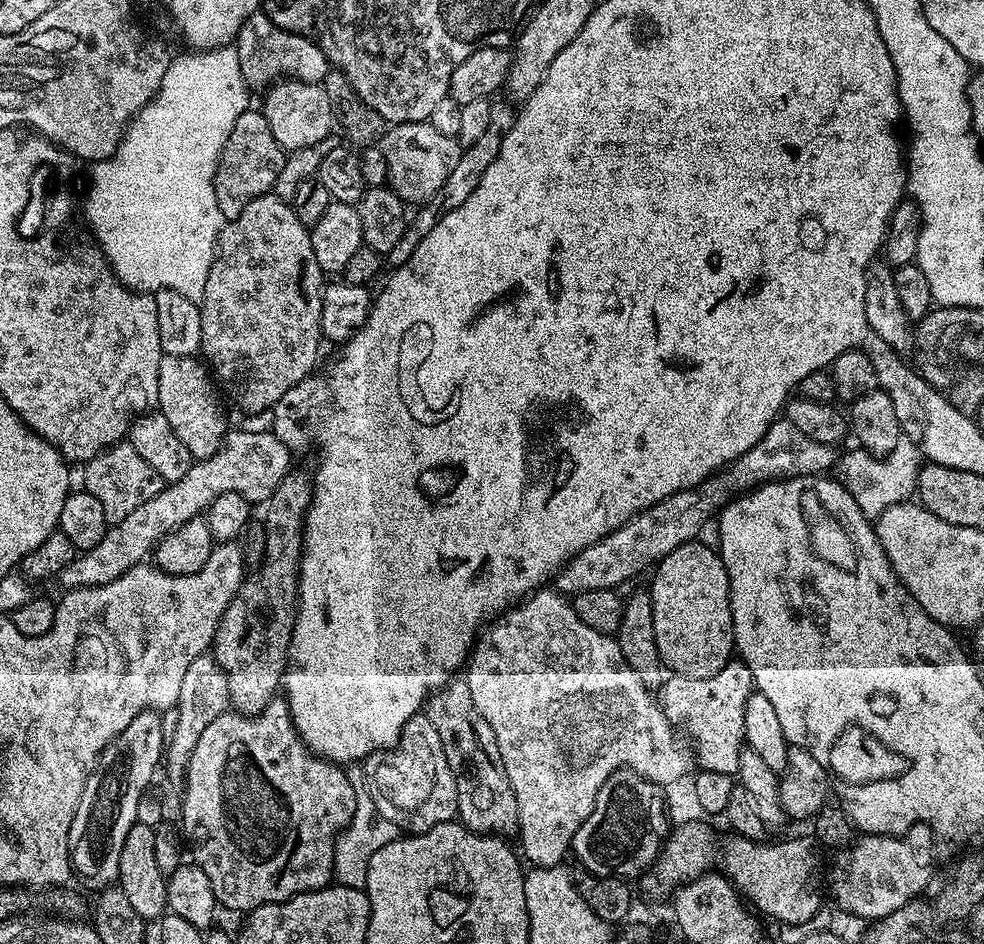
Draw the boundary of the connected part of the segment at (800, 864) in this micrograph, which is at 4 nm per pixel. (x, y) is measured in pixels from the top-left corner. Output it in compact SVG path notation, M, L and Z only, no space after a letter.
M732 836L724 846L721 871L729 881L766 916L778 924L801 924L822 907L820 858L811 838L790 838L778 844Z

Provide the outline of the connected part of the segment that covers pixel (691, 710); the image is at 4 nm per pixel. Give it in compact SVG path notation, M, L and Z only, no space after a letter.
M733 658L710 678L669 675L659 689L658 699L673 729L684 731L696 743L695 763L705 772L735 777L740 752L746 747L746 698L753 691L752 672L743 660Z

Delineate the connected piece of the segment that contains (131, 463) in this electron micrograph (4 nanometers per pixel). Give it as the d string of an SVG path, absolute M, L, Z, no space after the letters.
M121 442L105 448L93 460L87 461L83 468L83 487L94 494L98 502L102 502L104 517L108 519L109 525L122 522L122 518L126 518L130 510L142 506L142 502L150 502L150 498L154 498L154 494L158 494L162 487L160 476L150 466L150 462L146 462L146 458L142 458L138 450L134 450L131 442Z

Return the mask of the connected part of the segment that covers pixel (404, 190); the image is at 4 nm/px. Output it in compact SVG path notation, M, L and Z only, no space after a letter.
M393 124L385 131L382 141L388 167L387 183L404 202L415 198L416 188L439 188L442 182L446 182L446 178L450 178L450 170L454 170L460 161L462 145L457 137L438 134L431 126L421 127L420 130L420 137L416 140L417 125Z

